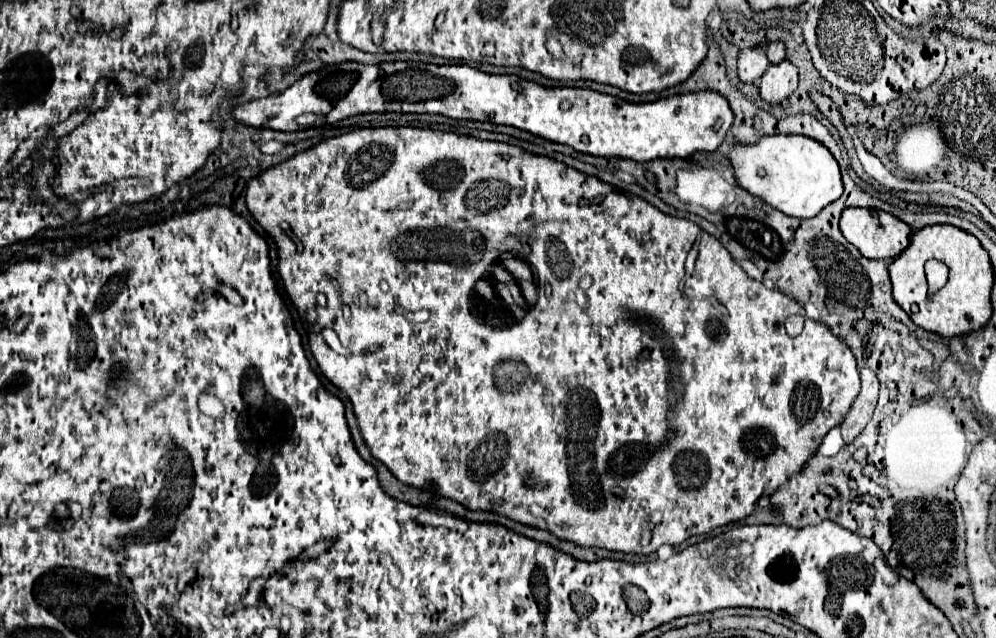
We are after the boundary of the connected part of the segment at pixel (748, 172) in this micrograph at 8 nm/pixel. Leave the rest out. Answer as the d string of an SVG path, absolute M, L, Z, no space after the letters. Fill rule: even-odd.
M803 135L763 137L759 143L747 147L731 141L731 163L743 189L791 217L811 219L843 195L839 163L827 147Z

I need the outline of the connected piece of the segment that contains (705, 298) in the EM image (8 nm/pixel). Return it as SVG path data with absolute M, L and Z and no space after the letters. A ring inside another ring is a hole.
M413 127L353 129L341 137L327 139L313 149L297 153L277 167L263 171L259 177L253 177L245 199L253 219L277 245L277 273L289 299L299 311L305 311L307 321L313 325L313 335L309 335L311 353L321 373L349 397L361 435L375 459L385 463L405 485L439 491L435 495L453 499L471 511L493 511L521 525L545 529L557 539L579 547L603 547L607 551L649 555L665 543L681 545L693 535L705 535L717 527L745 519L755 511L765 485L775 475L779 475L779 479L783 477L781 481L787 481L793 473L801 471L803 463L819 449L823 437L843 423L861 389L857 361L851 349L837 339L829 327L811 319L805 319L801 335L789 337L785 321L791 315L803 315L803 307L781 291L767 289L763 283L749 279L713 235L687 219L661 213L633 193L621 193L597 177L583 175L559 161L531 155L507 143ZM473 237L481 243L479 253L469 251L477 249L477 241L465 241ZM695 241L699 241L699 259L695 261L691 277L685 279L685 259ZM509 249L515 249L515 255L521 255L521 259L535 269L539 291L543 291L543 299L547 301L541 303L539 299L539 307L543 307L529 309L521 319L505 317L505 313L511 315L513 309L497 295L495 277L487 271L489 265L499 263L499 257ZM583 275L591 275L593 279L593 285L585 291L579 287ZM359 291L367 295L365 307L359 301ZM317 293L327 295L325 309L317 309ZM477 297L481 299L481 311L495 313L477 313ZM343 305L349 305L349 323L343 317ZM421 309L431 311L431 317L425 323L411 323L405 317L407 313ZM323 327L333 327L337 331L349 355L339 355L327 347L319 335Z

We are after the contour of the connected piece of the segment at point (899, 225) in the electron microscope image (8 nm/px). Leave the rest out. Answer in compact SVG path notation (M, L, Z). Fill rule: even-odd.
M845 209L841 215L841 231L843 237L853 243L863 257L867 259L895 259L907 245L913 229L891 213L877 209Z

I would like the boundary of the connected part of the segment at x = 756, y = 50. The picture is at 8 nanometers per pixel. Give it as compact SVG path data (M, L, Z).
M749 47L739 53L737 67L743 83L757 83L769 67L769 59L761 47Z

